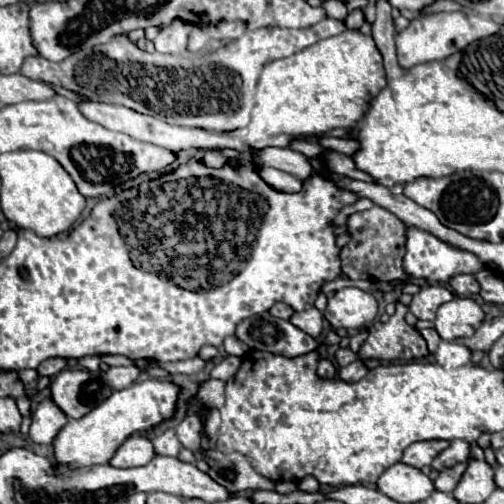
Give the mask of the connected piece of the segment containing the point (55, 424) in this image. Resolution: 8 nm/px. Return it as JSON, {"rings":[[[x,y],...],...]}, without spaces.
{"rings":[[[49,397],[39,403],[31,419],[33,423],[29,429],[29,439],[39,445],[49,445],[55,439],[55,435],[63,429],[63,425],[67,423],[65,413]]]}

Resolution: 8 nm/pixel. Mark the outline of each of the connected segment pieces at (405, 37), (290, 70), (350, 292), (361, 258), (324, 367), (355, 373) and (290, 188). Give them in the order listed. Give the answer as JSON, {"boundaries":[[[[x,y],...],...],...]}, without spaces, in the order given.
{"boundaries":[[[[455,11],[455,13],[435,13],[435,15],[425,15],[419,19],[413,19],[407,29],[395,33],[395,43],[397,43],[397,57],[401,69],[411,69],[413,65],[425,63],[425,61],[437,61],[445,59],[459,49],[467,47],[469,43],[483,39],[487,35],[493,35],[501,29],[495,21],[481,17],[481,15],[471,15],[467,11]]],[[[343,31],[291,57],[267,63],[257,81],[249,125],[229,135],[257,149],[261,141],[279,133],[321,135],[337,127],[353,127],[359,121],[359,101],[369,105],[369,97],[377,97],[383,85],[387,85],[383,83],[383,59],[373,39],[359,31]]],[[[345,287],[329,299],[323,315],[335,329],[361,329],[377,317],[378,307],[371,293],[357,287]]],[[[373,205],[369,211],[351,215],[347,227],[351,233],[351,241],[341,249],[343,275],[347,275],[351,281],[371,279],[407,283],[411,279],[405,277],[405,269],[401,269],[401,261],[405,257],[405,223],[397,215],[379,205]]],[[[321,359],[321,361],[319,361],[317,375],[319,375],[319,377],[325,377],[325,379],[327,379],[327,377],[329,377],[329,379],[331,379],[331,377],[335,377],[335,375],[337,375],[335,363],[333,363],[333,361],[329,361],[329,359]]],[[[357,359],[357,361],[353,361],[353,363],[349,363],[349,365],[345,365],[345,367],[339,369],[339,377],[343,381],[349,381],[349,383],[363,379],[367,373],[369,373],[369,369],[365,367],[365,363],[361,359]]],[[[263,167],[261,173],[259,173],[273,189],[279,189],[279,191],[287,191],[287,193],[293,193],[293,191],[299,191],[301,189],[301,179],[285,173],[285,171],[279,171],[279,169],[273,169],[273,167]]]]}

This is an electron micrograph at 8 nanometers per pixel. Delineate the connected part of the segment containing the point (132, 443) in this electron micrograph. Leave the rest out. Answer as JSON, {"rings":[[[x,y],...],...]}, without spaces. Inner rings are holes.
{"rings":[[[135,433],[135,435],[127,437],[125,443],[117,449],[117,453],[111,459],[111,465],[121,467],[121,469],[141,467],[141,465],[147,465],[153,457],[155,457],[153,443],[145,435]]]}

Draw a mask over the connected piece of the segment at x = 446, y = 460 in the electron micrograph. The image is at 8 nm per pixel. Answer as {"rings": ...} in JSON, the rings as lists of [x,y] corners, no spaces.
{"rings":[[[451,441],[451,445],[433,459],[431,467],[441,471],[445,467],[453,467],[453,465],[463,463],[467,459],[469,459],[469,443],[467,441]]]}

